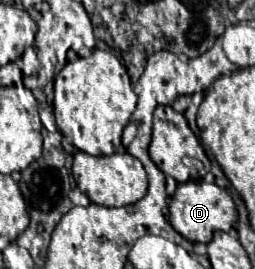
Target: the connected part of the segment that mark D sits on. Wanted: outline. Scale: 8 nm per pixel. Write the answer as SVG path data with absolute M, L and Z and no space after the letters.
M189 181L179 183L177 191L169 197L169 221L185 239L193 243L209 243L215 231L231 231L235 227L237 211L231 195L225 189L207 181Z

